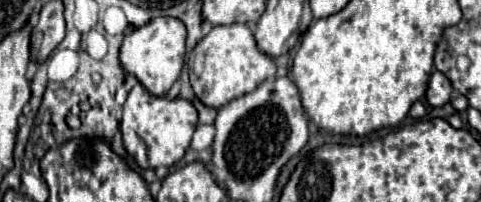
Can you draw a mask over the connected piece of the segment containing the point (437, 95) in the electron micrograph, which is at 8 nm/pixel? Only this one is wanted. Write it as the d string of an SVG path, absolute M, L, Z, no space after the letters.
M435 70L429 80L429 88L427 88L427 96L425 96L429 106L433 106L433 108L445 106L451 98L451 92L453 92L453 88L451 88L449 78L445 78L445 74Z

